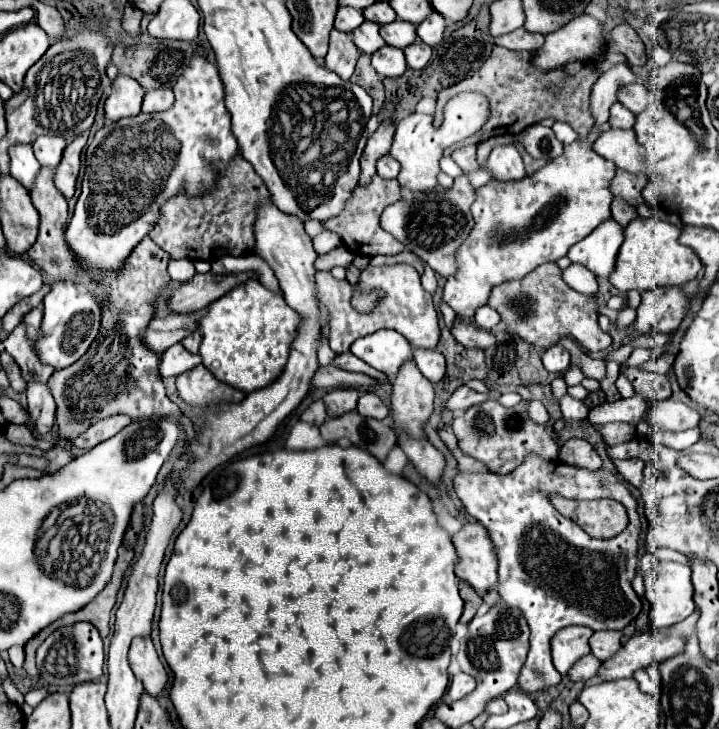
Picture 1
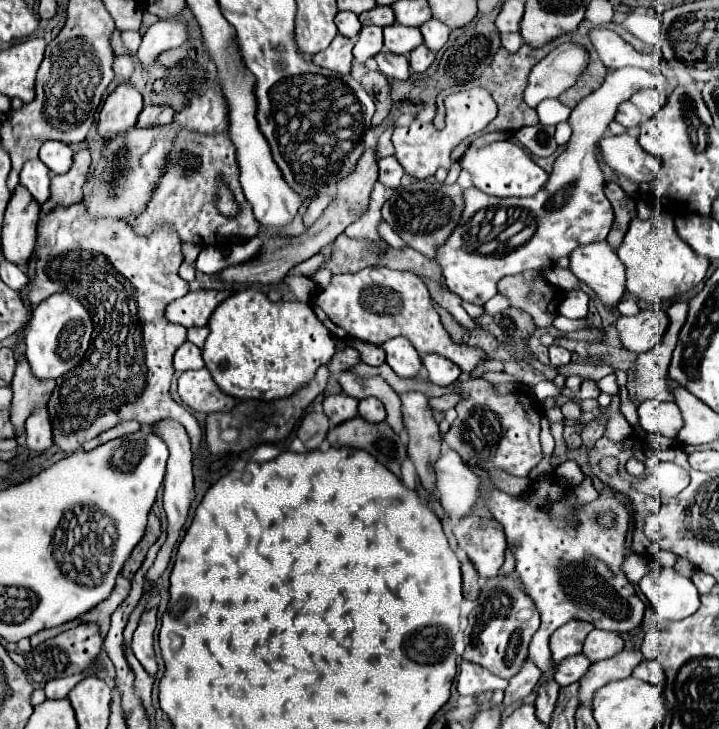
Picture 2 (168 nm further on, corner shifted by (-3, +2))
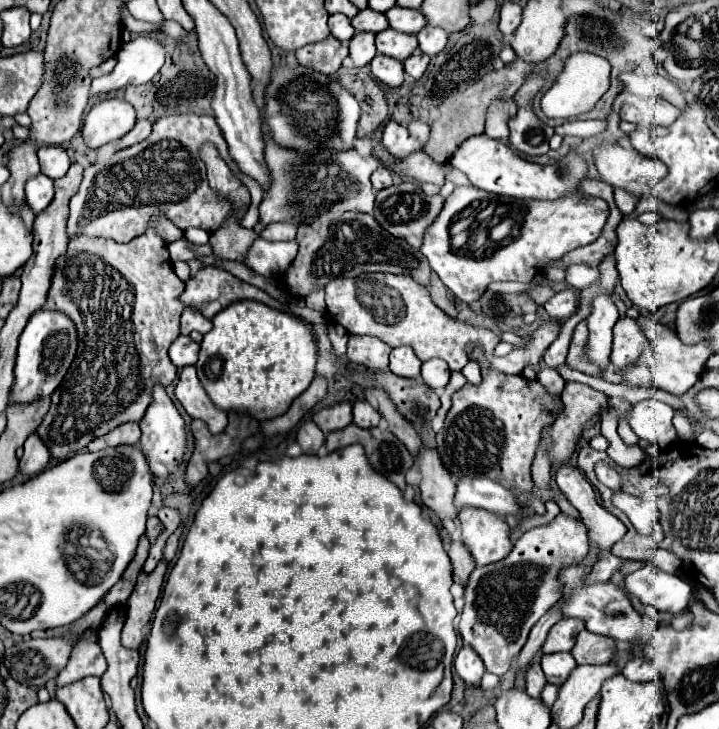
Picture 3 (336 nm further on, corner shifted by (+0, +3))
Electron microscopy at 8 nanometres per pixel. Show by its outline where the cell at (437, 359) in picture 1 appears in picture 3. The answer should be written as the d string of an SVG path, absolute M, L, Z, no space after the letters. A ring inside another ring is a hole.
M430 359L422 363L422 379L430 389L444 389L450 381L450 369L442 359Z

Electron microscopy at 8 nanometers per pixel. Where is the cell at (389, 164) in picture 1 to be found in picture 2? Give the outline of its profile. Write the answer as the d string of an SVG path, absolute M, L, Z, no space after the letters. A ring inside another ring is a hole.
M387 156L387 158L379 160L379 182L385 184L387 188L397 188L403 174L405 174L405 170L395 156Z

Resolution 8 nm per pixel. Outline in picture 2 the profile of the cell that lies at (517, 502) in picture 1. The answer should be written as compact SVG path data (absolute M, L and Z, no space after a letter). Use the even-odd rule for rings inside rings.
M551 474L551 476L541 476L539 480L535 480L533 484L531 484L531 488L523 494L523 498L519 498L519 496L509 496L509 494L505 494L503 490L497 490L497 488L493 488L493 490L489 490L487 492L487 500L485 500L485 506L487 506L487 510L491 512L491 516L503 526L503 530L505 530L505 536L507 536L507 544L509 544L509 550L511 550L511 554L513 554L513 558L515 558L515 580L523 586L523 590L525 590L525 594L529 594L531 598L533 598L533 602L535 602L535 606L537 606L537 610L539 610L539 616L541 616L541 626L539 626L539 630L535 632L535 636L533 636L533 640L531 640L531 644L529 644L529 660L543 672L543 674L553 674L553 660L551 660L551 650L549 650L549 636L559 628L559 626L563 626L563 624L567 624L569 620L573 620L573 602L575 602L575 606L579 606L579 608L583 608L593 620L601 620L601 626L597 626L597 628L603 628L603 630L611 630L611 632L629 632L629 630L633 630L633 628L637 628L639 624L641 624L641 618L643 618L643 612L645 612L645 604L643 604L643 600L635 594L635 588L633 588L633 584L627 580L627 576L623 574L623 560L625 560L625 538L627 538L627 530L629 530L629 522L631 522L631 512L629 512L629 508L627 508L627 504L623 502L623 498L619 496L619 494L615 494L615 492L611 492L611 490L605 490L605 492L601 492L599 494L599 498L597 500L593 500L593 502L589 502L589 504L585 504L585 506L577 506L577 510L573 510L573 514L571 514L571 520L565 520L565 518L559 518L555 512L553 512L553 504L555 502L559 502L559 500L563 500L565 498L565 494L569 492L569 486L567 484L563 484L563 480L561 478L557 478L555 474ZM597 512L615 512L615 526L611 528L611 530L603 530L603 528L599 528L599 524L595 524L595 514Z

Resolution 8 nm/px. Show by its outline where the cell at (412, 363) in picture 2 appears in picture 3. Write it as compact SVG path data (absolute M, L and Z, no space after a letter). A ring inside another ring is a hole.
M396 347L390 353L390 371L402 377L418 377L422 361L414 355L410 347Z

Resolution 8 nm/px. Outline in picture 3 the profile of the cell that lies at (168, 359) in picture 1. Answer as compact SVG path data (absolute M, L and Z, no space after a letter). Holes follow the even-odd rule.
M180 335L168 349L168 355L176 367L186 367L186 365L196 365L198 361L198 351L200 345L192 341L186 335Z

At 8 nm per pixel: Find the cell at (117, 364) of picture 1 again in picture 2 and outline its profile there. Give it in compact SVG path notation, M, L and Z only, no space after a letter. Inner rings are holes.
M83 204L55 206L39 222L33 260L35 278L21 290L23 300L29 300L33 306L37 306L47 296L69 290L71 294L77 294L77 298L81 298L85 306L89 306L95 326L95 342L91 342L91 348L87 350L83 362L69 374L57 378L57 386L49 398L49 416L55 444L63 452L71 454L79 450L85 440L95 438L97 434L113 428L123 420L155 424L159 420L171 418L183 424L183 428L187 430L193 456L197 458L201 450L201 428L195 416L187 408L177 404L169 394L169 384L173 378L173 354L185 342L187 334L183 326L165 322L167 304L189 292L189 284L177 274L183 262L181 242L177 242L177 234L173 234L169 228L161 228L151 236L139 236L121 220L87 218Z

